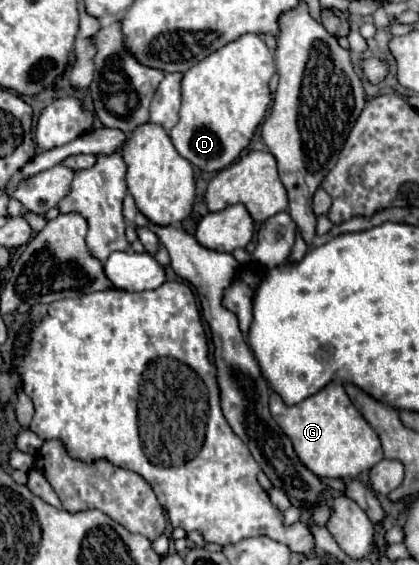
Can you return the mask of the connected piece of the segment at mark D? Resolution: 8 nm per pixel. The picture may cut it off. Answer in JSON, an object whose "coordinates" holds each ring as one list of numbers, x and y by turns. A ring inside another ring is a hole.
{"coordinates":[[246,33,236,41,226,43,222,49,210,53,192,69,188,69,182,77,182,107,180,121,168,133,178,153,188,159,192,165,202,171,214,173,228,167,244,147,248,147,254,129,264,121,268,105,270,105,270,89,268,83,274,75,274,53,266,47,264,39,254,33]]}

